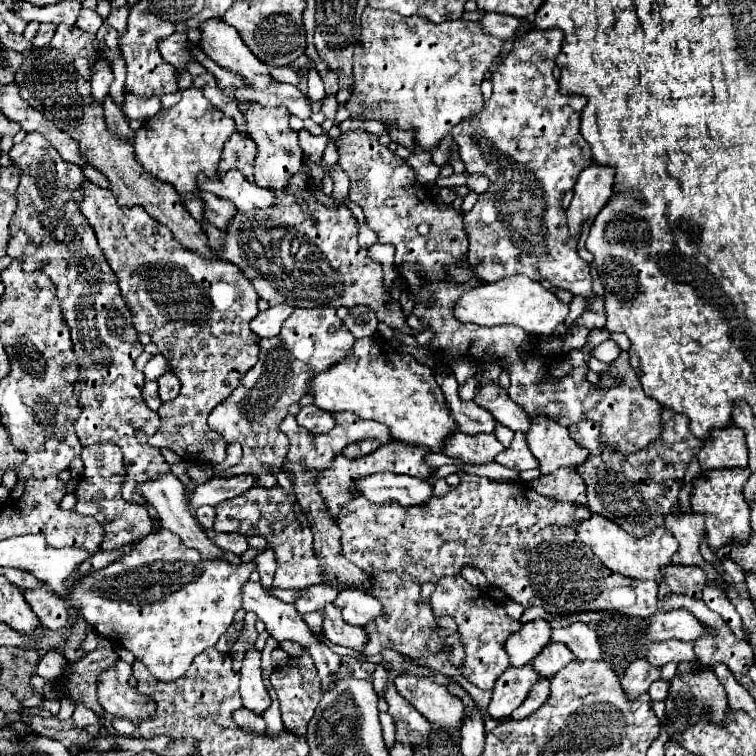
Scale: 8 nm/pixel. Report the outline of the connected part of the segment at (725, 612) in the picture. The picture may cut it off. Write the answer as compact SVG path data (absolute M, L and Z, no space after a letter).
M706 583L703 588L702 600L712 611L719 614L725 621L728 621L732 632L738 638L744 638L742 620L733 604L721 590L712 584Z

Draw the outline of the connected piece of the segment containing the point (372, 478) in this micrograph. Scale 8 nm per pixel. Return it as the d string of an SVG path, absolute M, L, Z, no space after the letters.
M376 472L364 476L356 482L358 496L380 504L394 500L402 506L422 506L432 498L432 484L414 476L394 474L394 472Z

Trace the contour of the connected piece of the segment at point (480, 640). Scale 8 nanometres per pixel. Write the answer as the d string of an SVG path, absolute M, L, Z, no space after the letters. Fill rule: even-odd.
M460 574L440 578L440 582L436 584L436 590L430 596L430 604L432 604L434 616L448 614L458 624L460 642L464 648L464 662L460 668L462 676L482 690L492 690L496 678L510 666L508 654L504 650L504 642L510 634L518 632L522 624L510 618L504 606L498 600L494 600L486 590L480 590L468 584Z

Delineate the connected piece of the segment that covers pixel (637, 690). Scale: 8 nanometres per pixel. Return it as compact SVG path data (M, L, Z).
M634 660L626 668L624 676L620 678L620 686L628 694L628 698L632 700L632 698L638 698L640 694L646 694L650 684L658 678L660 678L660 668L654 668L646 660Z

